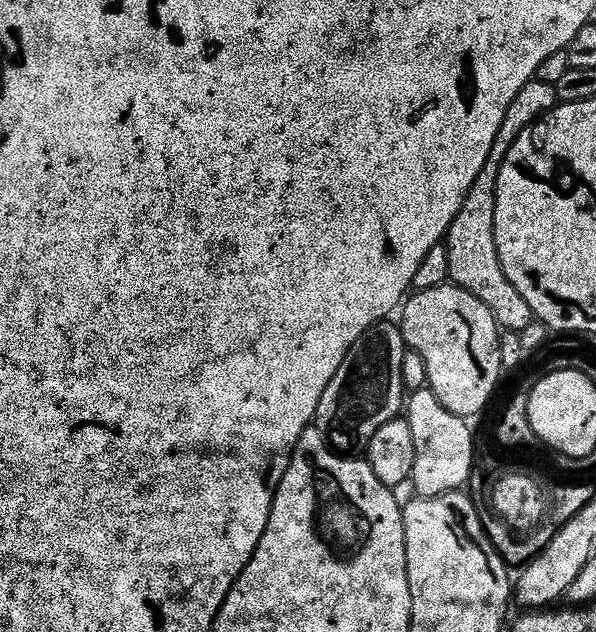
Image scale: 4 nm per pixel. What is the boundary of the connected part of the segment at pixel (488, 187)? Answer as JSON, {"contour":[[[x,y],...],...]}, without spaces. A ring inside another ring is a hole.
{"contour":[[[535,78],[514,97],[514,105],[506,109],[506,121],[502,121],[502,129],[498,129],[498,137],[494,141],[494,149],[490,149],[490,157],[486,165],[482,165],[482,173],[478,173],[478,181],[470,185],[470,193],[466,193],[466,201],[462,201],[462,209],[458,209],[458,217],[450,225],[446,236],[448,249],[448,278],[455,286],[466,289],[496,319],[501,332],[520,331],[526,329],[534,320],[530,305],[526,305],[526,297],[510,285],[506,273],[502,269],[502,261],[498,257],[498,249],[494,241],[494,213],[496,212],[496,194],[498,193],[498,173],[502,169],[502,161],[506,161],[506,153],[518,141],[523,131],[538,122],[558,106],[556,88],[551,83],[543,83]]]}

